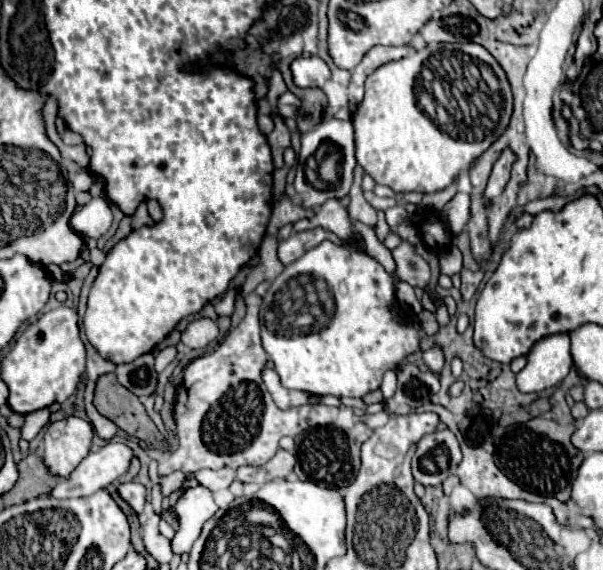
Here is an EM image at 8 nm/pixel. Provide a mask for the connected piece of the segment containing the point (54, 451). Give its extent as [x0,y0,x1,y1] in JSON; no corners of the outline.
[45,417,93,477]

